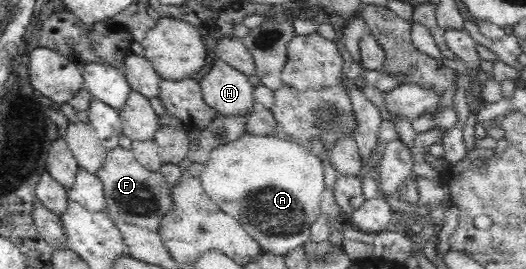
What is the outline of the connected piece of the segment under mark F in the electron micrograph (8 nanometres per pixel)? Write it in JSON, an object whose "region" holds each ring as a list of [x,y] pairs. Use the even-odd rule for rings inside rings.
{"region":[[[118,146],[107,151],[104,167],[96,174],[102,180],[108,213],[115,223],[132,223],[158,232],[162,217],[172,209],[172,187],[160,171],[146,169],[132,150]]]}

